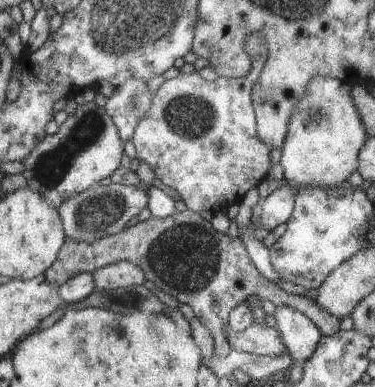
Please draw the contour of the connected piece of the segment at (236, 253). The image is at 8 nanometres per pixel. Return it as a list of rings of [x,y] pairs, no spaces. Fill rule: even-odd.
[[[186,209],[180,213],[173,212],[164,218],[154,218],[150,215],[147,220],[137,222],[131,227],[124,227],[117,233],[92,242],[76,242],[66,237],[56,260],[45,269],[44,277],[47,282],[53,282],[59,287],[78,273],[92,272],[119,260],[133,262],[143,270],[144,279],[151,281],[155,287],[158,287],[159,291],[161,290],[163,293],[171,295],[178,303],[185,303],[185,305],[191,307],[196,319],[199,320],[199,323],[207,329],[213,338],[213,354],[218,357],[224,357],[232,351],[227,341],[227,334],[224,333],[224,329],[228,325],[227,314],[233,307],[244,301],[247,296],[256,295],[261,300],[267,300],[276,306],[285,306],[302,313],[315,324],[322,336],[333,335],[339,330],[340,320],[338,317],[327,313],[311,298],[305,298],[301,294],[287,293],[279,288],[275,282],[266,280],[251,263],[245,246],[241,242],[241,237],[229,237],[227,232],[217,232],[217,229],[213,229],[213,225],[209,224],[208,218],[209,215],[204,216]]]

